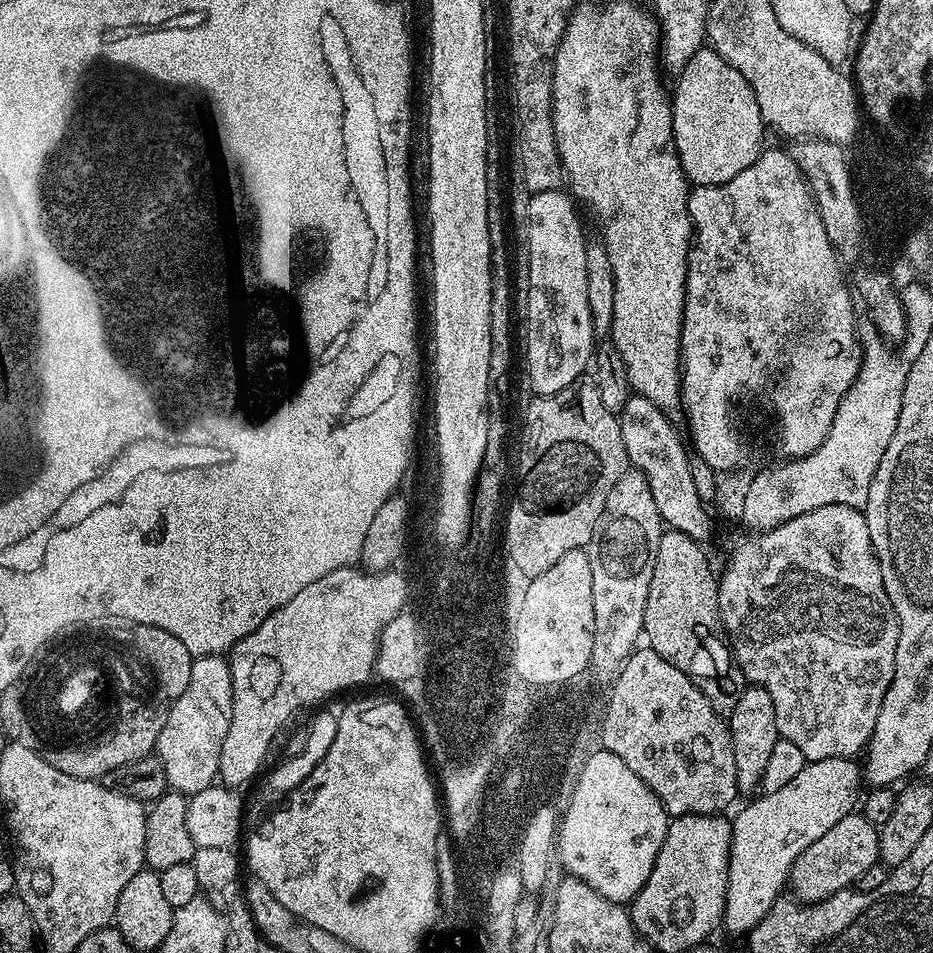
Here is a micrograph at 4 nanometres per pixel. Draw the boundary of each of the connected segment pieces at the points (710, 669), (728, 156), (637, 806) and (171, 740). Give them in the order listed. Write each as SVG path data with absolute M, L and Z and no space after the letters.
M668 530L660 537L654 578L646 594L644 636L647 643L670 666L682 670L706 694L706 702L719 716L727 718L738 706L746 681L732 658L732 649L722 636L720 623L720 590L717 573L712 573L708 560L697 541L686 534Z
M710 46L700 48L694 54L694 58L686 62L686 66L675 77L675 80L676 92L674 88L670 96L672 139L674 151L680 155L680 165L684 167L684 175L696 186L730 182L730 178L742 174L746 166L750 166L760 157L766 144L764 141L766 125L760 113L758 98L750 82L746 82L746 78L742 78L742 74L738 74L738 70L730 66L730 62L726 62L726 58L719 56Z
M597 750L588 757L586 766L582 766L582 774L578 774L578 782L574 786L572 796L566 802L568 808L558 820L556 829L555 855L558 864L569 876L576 876L586 886L598 890L602 898L615 904L627 905L646 886L646 878L650 878L650 870L654 870L654 858L658 858L658 850L666 838L666 830L670 823L668 811L662 806L655 794L618 758L618 754L610 754Z
M198 656L193 662L190 684L186 692L174 701L172 708L166 712L166 724L158 735L154 755L162 762L162 770L168 779L168 788L174 792L182 792L187 797L192 797L195 792L201 792L213 787L217 783L220 774L220 755L222 754L222 742L226 742L226 730L230 730L230 718L232 717L232 679L230 678L230 666L224 656Z

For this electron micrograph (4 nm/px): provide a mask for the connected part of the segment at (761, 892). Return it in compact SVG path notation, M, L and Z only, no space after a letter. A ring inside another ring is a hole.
M835 756L834 758L826 758L825 760L813 760L811 762L805 763L804 768L797 774L792 781L787 784L787 786L782 786L782 790L774 790L773 792L765 792L763 794L757 795L755 798L757 800L752 800L748 805L745 806L744 809L741 810L737 816L733 815L731 817L732 822L732 845L730 846L730 862L728 863L728 881L726 882L726 906L724 907L724 919L722 921L723 931L728 932L741 932L741 934L747 934L751 932L754 926L758 926L758 922L762 922L762 918L766 918L766 914L772 909L773 904L776 903L777 900L781 899L782 893L780 892L783 888L786 888L786 885L789 883L790 877L792 875L792 867L794 866L794 862L798 858L798 854L802 854L802 850L806 850L806 846L810 846L810 842L818 842L818 838L822 838L822 834L826 834L826 830L831 830L834 825L838 822L842 822L842 818L846 818L847 816L853 815L855 806L857 807L858 801L861 799L862 791L860 792L860 784L862 785L862 768L859 763L855 759L849 758L847 756Z

